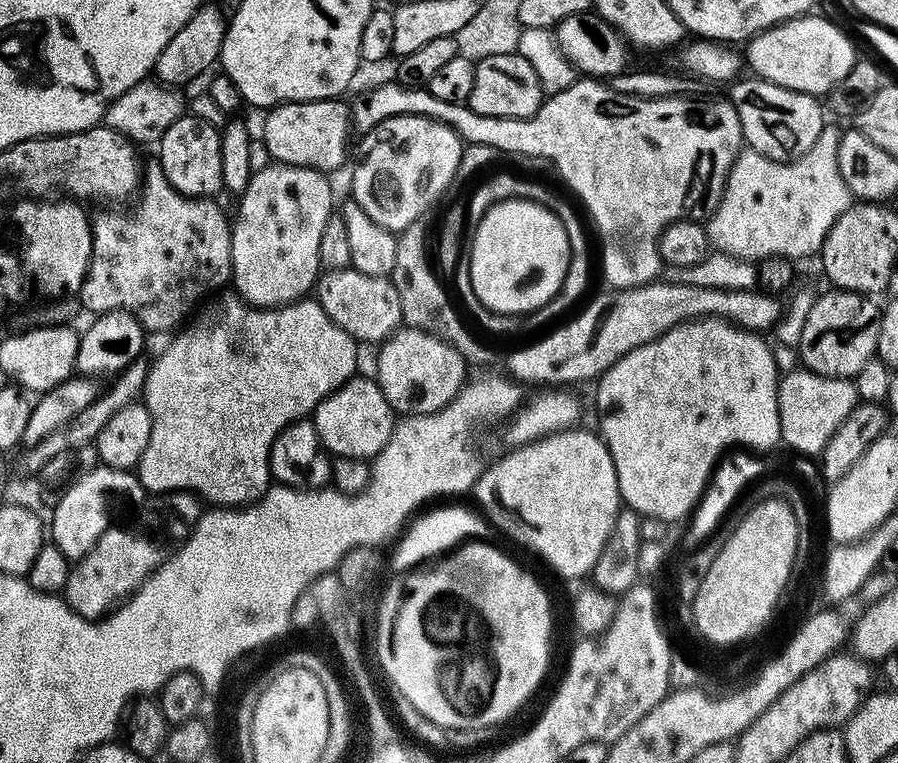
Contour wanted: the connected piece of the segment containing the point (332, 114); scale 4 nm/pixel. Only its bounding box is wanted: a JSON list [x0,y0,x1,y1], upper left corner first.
[262,99,353,174]

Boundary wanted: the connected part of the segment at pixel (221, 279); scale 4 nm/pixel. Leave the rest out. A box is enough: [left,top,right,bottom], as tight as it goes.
[78,162,232,333]

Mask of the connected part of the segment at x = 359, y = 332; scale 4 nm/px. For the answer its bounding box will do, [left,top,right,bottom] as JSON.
[314,267,402,346]

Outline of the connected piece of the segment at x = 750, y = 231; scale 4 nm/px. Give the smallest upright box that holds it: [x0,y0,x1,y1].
[707,122,854,262]

